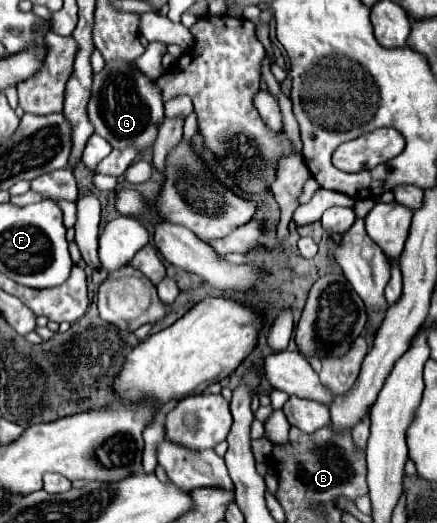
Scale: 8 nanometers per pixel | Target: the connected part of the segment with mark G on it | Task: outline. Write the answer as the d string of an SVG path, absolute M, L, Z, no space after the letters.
M108 61L100 73L94 73L88 117L94 133L104 137L114 149L126 149L130 145L146 149L152 145L158 125L164 119L164 101L160 89L156 89L156 81L148 81L134 63Z

